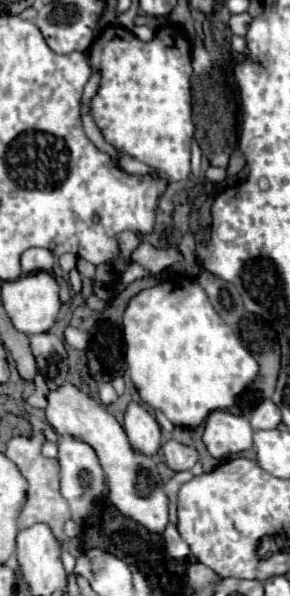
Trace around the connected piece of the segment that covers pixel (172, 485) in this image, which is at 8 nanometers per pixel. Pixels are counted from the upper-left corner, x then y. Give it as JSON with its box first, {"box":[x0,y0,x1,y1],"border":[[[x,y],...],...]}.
{"box":[163,471,193,523],"border":[[[181,471],[181,473],[175,473],[165,485],[163,485],[163,491],[167,493],[167,497],[169,497],[169,509],[171,509],[171,523],[177,523],[177,515],[175,515],[175,511],[177,511],[177,493],[179,493],[179,487],[183,485],[183,483],[187,483],[189,479],[193,477],[193,473],[191,471]]]}

